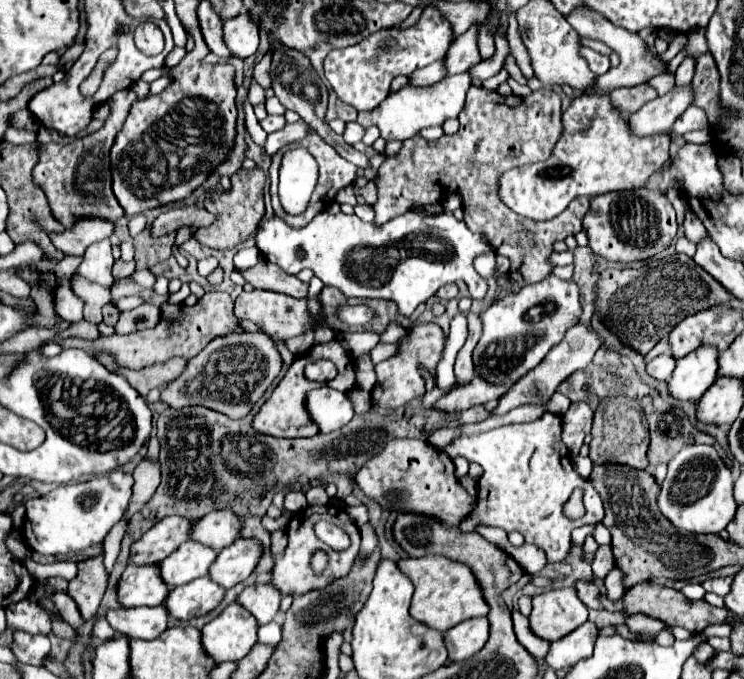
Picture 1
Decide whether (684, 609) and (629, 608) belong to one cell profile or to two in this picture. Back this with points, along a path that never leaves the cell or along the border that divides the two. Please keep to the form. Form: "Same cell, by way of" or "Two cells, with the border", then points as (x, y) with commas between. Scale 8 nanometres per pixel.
Same cell, by way of (657, 604)

